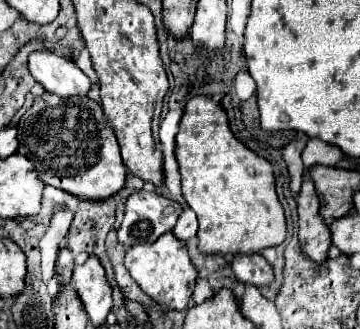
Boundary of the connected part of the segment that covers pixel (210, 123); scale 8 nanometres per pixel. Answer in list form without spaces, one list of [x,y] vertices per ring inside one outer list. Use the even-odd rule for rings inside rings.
[[[195,95],[187,101],[185,113],[179,123],[179,133],[175,135],[175,157],[179,163],[183,197],[189,203],[189,207],[197,213],[199,219],[199,233],[197,233],[199,249],[203,253],[233,255],[231,269],[239,281],[251,283],[255,287],[269,285],[273,281],[273,269],[259,251],[265,247],[281,245],[285,241],[285,231],[287,231],[285,213],[273,189],[275,177],[273,177],[271,163],[255,155],[241,141],[235,139],[235,135],[229,129],[229,119],[223,105],[213,101],[207,95]]]

